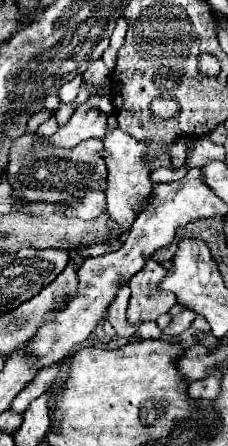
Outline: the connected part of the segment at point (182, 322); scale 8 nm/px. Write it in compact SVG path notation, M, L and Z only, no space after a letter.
M183 310L181 314L173 316L171 324L165 328L165 334L171 334L171 336L179 336L183 330L187 330L191 326L191 322L195 320L195 314L191 310Z

